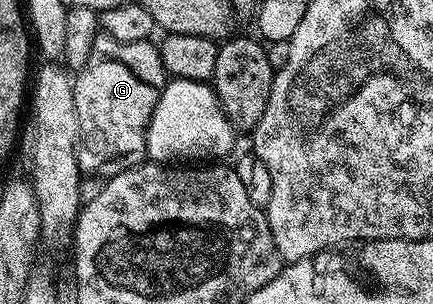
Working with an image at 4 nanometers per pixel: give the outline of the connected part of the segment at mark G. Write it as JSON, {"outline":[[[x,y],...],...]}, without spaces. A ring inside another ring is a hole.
{"outline":[[[98,35],[92,54],[88,54],[88,62],[77,69],[73,77],[78,119],[78,168],[82,173],[90,178],[109,178],[135,168],[147,159],[146,127],[167,79],[168,73],[162,64],[162,53],[157,43],[150,40],[116,42],[116,38],[111,36]]]}

